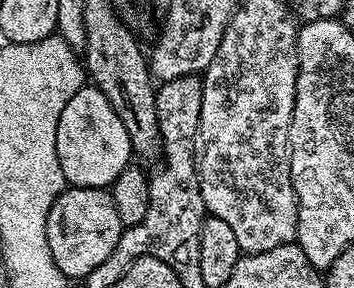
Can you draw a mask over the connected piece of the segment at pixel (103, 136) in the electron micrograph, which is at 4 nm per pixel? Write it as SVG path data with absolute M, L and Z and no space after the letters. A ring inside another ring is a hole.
M84 84L72 100L68 100L64 112L60 112L60 124L56 124L56 156L60 156L60 168L64 171L67 183L80 188L109 188L114 185L116 176L131 165L132 147L128 132L124 132L124 124L120 116L116 116L116 108L108 104L108 96L100 92L93 84Z

